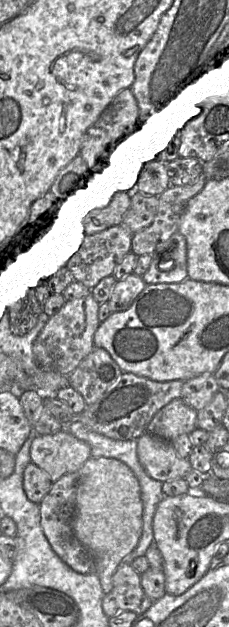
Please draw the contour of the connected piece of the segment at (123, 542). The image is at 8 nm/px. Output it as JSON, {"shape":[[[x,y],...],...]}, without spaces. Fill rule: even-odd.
{"shape":[[[93,457],[87,459],[78,470],[78,484],[76,489],[76,498],[74,505],[74,515],[72,519],[72,530],[78,542],[88,551],[95,562],[95,572],[100,580],[101,588],[104,594],[112,590],[112,576],[117,567],[123,562],[123,559],[128,555],[138,544],[143,530],[143,501],[141,496],[140,483],[134,472],[122,461],[108,457]]]}

